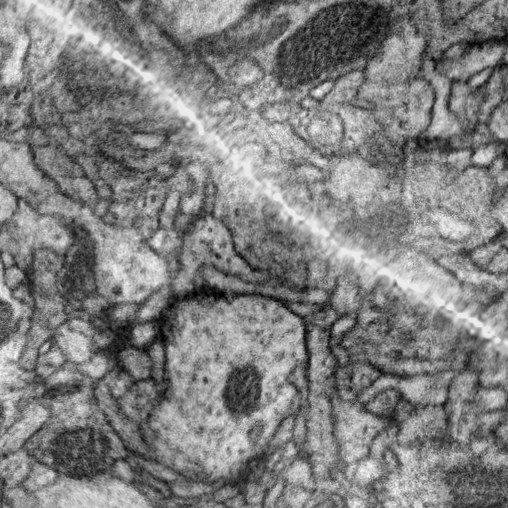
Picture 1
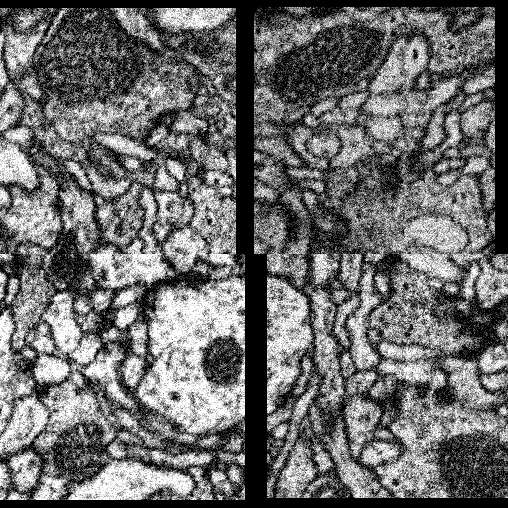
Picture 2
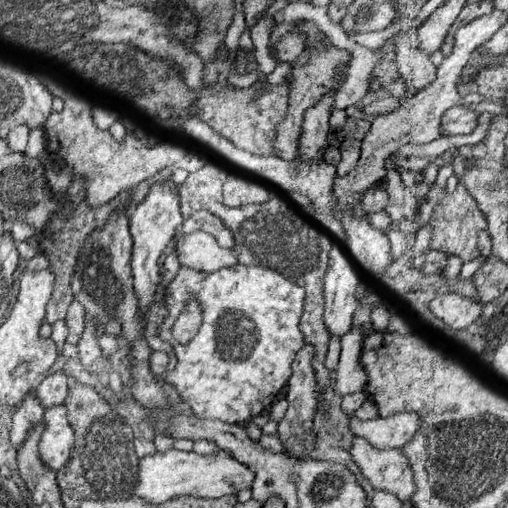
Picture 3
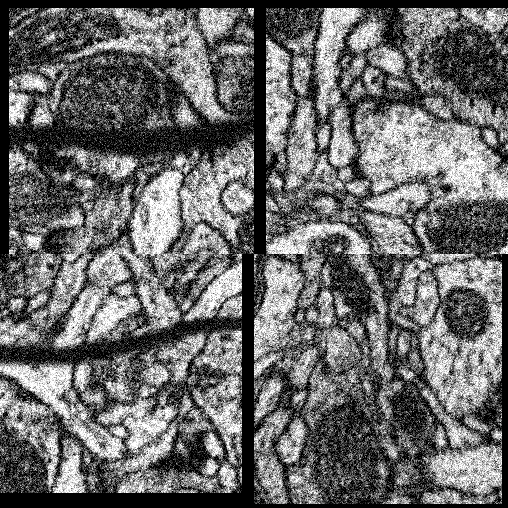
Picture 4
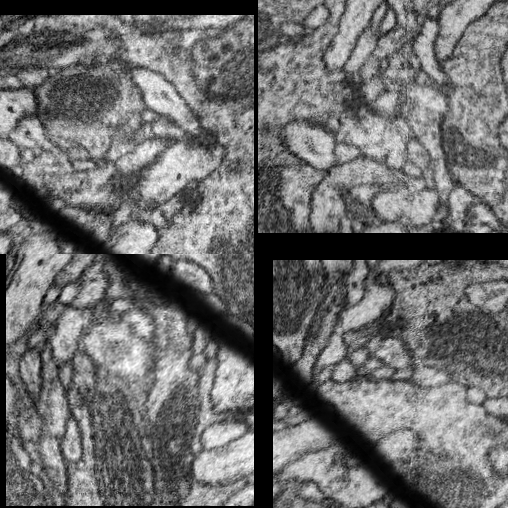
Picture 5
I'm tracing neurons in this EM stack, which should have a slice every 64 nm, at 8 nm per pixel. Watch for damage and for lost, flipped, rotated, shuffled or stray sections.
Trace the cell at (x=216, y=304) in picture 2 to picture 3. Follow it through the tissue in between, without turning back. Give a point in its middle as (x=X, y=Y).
(x=236, y=367)

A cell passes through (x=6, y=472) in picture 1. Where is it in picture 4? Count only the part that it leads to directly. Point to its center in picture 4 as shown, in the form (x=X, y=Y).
(x=289, y=447)

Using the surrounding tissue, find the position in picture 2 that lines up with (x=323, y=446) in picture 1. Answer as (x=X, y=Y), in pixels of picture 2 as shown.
(x=326, y=433)

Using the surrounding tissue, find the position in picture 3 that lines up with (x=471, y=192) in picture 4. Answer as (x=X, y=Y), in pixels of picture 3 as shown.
(x=469, y=410)

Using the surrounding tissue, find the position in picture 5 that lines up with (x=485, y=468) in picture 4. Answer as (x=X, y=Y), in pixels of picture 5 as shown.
(x=231, y=463)

